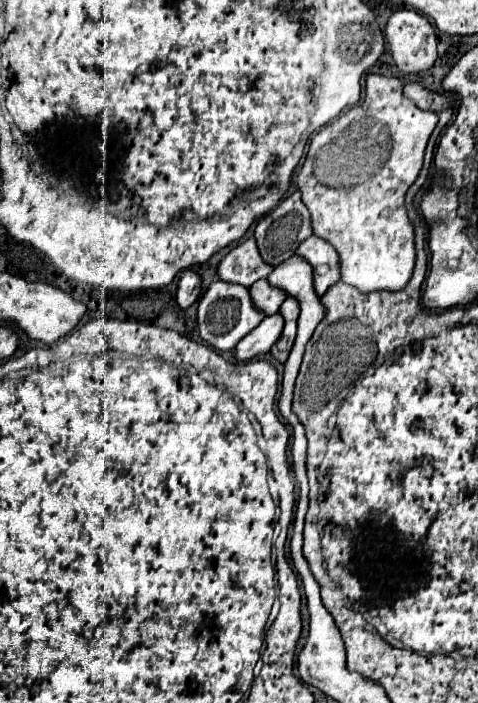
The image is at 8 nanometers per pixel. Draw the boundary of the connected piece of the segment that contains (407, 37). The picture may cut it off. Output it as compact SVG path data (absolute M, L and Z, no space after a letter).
M398 10L394 12L390 18L388 18L388 24L386 24L386 40L390 44L390 50L392 50L392 58L398 66L400 72L404 74L410 74L410 72L424 72L424 70L430 70L434 66L438 58L437 43L438 38L430 20L424 18L422 14L418 14L416 10Z

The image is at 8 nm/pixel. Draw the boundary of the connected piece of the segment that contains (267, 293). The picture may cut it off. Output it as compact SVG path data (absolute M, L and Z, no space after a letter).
M266 278L254 282L254 286L250 286L250 294L252 294L252 298L254 298L254 304L256 304L260 310L264 310L264 314L268 314L268 316L270 316L270 314L276 314L276 312L280 310L282 302L284 302L286 296L288 296L284 290L272 286Z

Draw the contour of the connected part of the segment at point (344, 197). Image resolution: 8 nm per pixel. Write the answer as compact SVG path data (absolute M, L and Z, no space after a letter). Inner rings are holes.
M368 70L360 78L360 100L344 108L336 118L312 135L306 160L293 177L293 185L302 192L302 202L312 216L312 228L316 236L326 238L336 246L342 262L342 282L356 286L360 292L376 290L402 290L406 286L414 260L414 228L404 208L406 190L414 184L432 130L438 116L434 112L422 112L402 94L402 80Z

